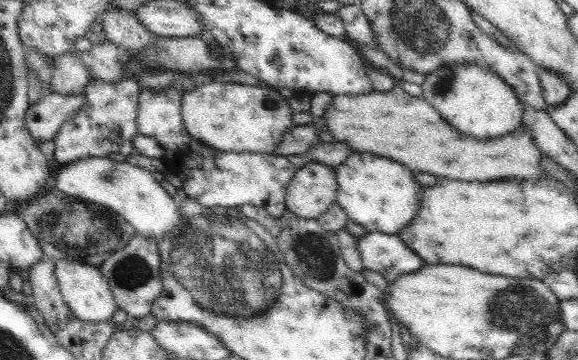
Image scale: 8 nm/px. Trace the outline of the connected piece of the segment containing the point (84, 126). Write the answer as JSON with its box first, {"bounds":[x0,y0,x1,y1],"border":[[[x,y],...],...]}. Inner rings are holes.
{"bounds":[52,78,142,163],"border":[[[133,78],[121,79],[117,83],[93,79],[83,88],[83,105],[79,111],[61,125],[61,130],[52,140],[55,144],[55,161],[69,163],[89,156],[103,157],[109,153],[127,156],[135,152],[133,137],[138,134],[136,117],[138,97],[142,90]]]}

